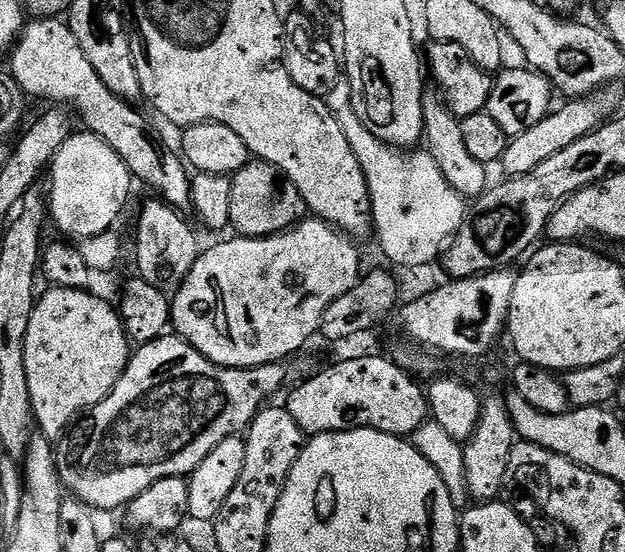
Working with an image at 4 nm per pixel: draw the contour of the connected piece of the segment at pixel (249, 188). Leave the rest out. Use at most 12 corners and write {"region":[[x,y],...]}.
{"region":[[268,161],[231,177],[230,228],[272,237],[308,216],[301,191]]}

